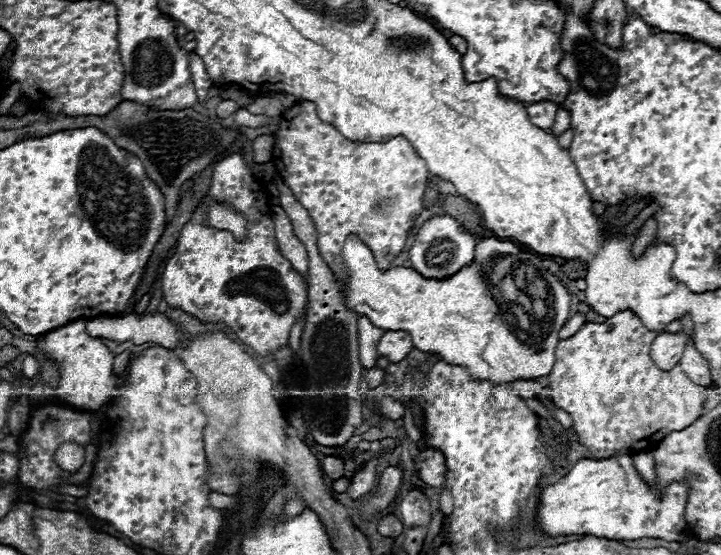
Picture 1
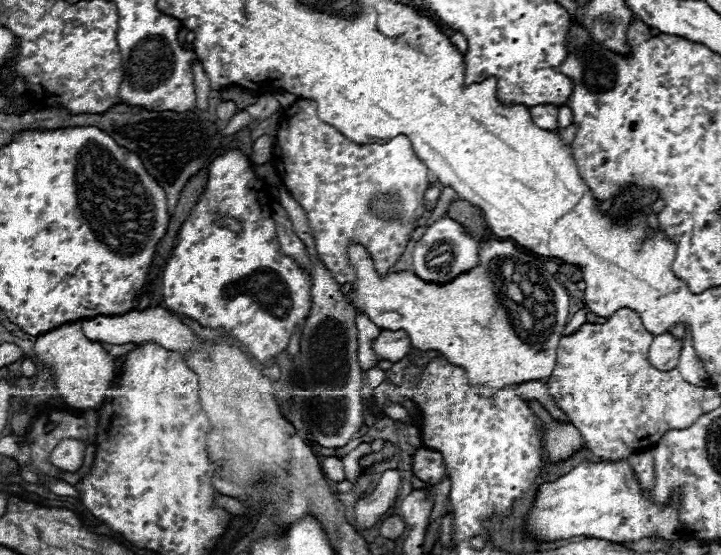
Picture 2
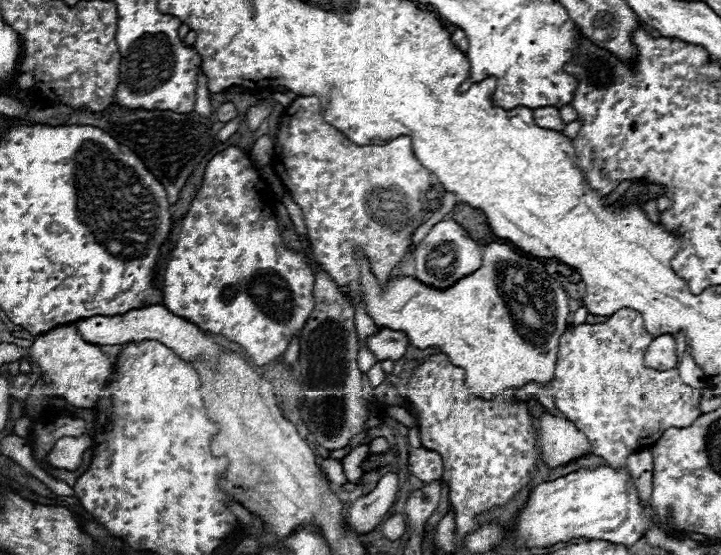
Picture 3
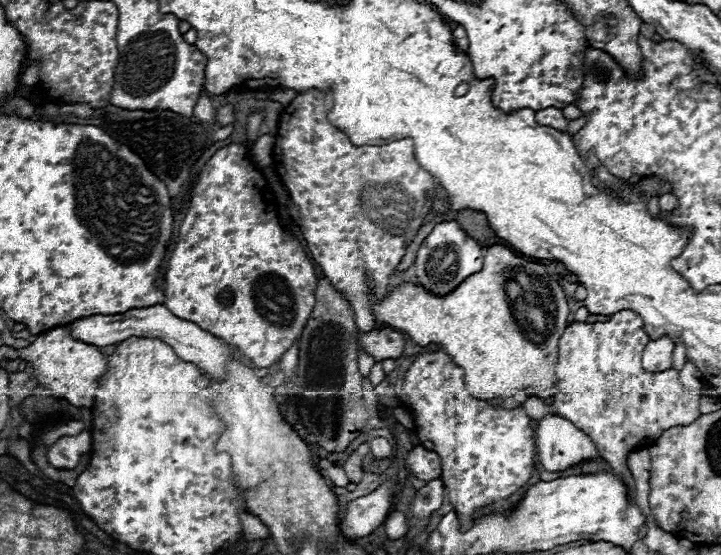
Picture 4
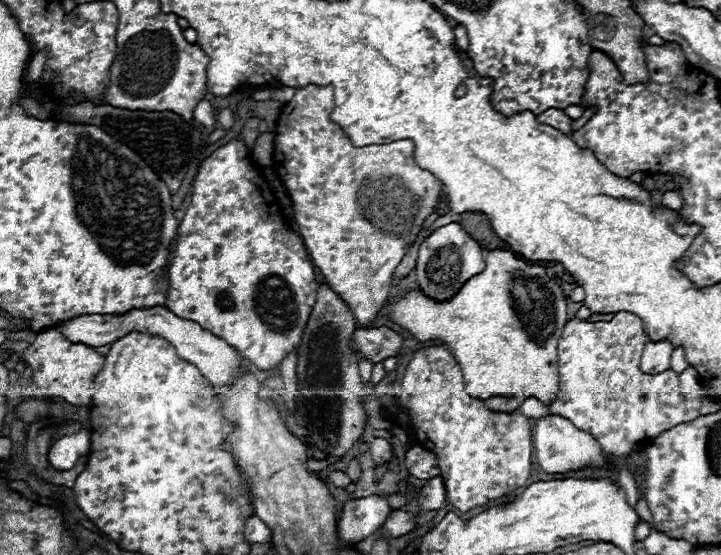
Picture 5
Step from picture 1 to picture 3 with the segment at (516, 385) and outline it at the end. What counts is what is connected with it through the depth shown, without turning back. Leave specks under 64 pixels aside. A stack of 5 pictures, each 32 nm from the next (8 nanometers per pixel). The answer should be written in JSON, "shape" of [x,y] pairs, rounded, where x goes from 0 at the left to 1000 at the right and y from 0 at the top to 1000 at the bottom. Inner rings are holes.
{"shape":[[[727,695],[727,699],[718,699],[718,703],[713,706],[713,714],[716,714],[718,721],[727,721],[727,724],[732,724],[732,721],[746,721],[766,750],[779,750],[779,742],[774,742],[774,739],[768,735],[768,717],[760,710],[757,699],[749,699],[749,695]]]}

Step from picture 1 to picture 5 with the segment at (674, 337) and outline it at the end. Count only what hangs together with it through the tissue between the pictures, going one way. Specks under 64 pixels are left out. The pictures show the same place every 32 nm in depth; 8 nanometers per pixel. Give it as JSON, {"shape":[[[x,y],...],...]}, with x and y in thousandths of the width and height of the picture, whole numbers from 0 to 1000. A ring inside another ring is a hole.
{"shape":[[[926,613],[899,616],[888,645],[888,663],[896,674],[921,670],[929,663],[929,641],[932,641],[932,620]]]}

